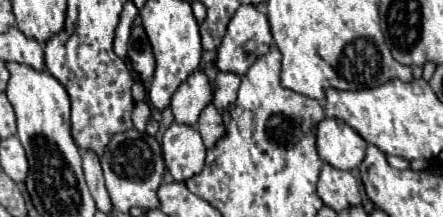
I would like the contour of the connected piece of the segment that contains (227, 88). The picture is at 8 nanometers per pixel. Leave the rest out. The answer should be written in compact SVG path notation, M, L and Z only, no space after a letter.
M223 71L217 73L213 103L215 103L215 107L217 107L219 111L223 111L223 109L229 107L231 103L235 103L239 83L241 83L241 77L239 77L237 73L229 73L229 71L227 71L227 73L223 73Z

